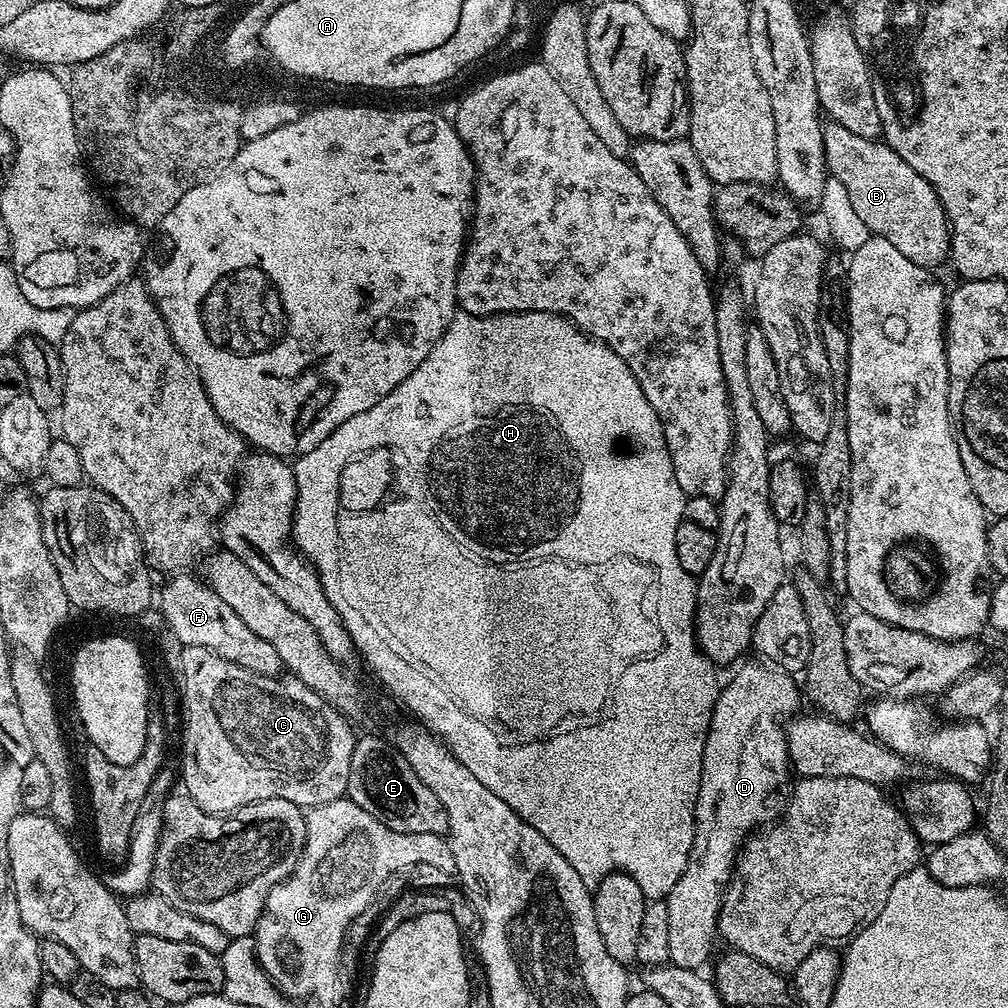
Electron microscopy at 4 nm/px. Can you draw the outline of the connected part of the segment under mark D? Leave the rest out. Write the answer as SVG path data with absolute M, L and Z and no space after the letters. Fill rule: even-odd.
M760 663L764 664L746 665L725 688L723 685L712 711L704 747L700 792L696 795L696 840L688 855L686 870L666 897L670 922L670 961L680 968L703 969L703 964L708 960L708 951L712 948L712 939L718 936L720 906L733 879L738 853L746 837L759 829L756 828L759 824L767 825L773 819L772 807L776 804L776 787L780 784L776 772L782 771L784 764L786 768L786 748L783 743L776 744L776 724L783 725L784 716L791 717L797 711L800 688L786 669L779 668L779 663Z

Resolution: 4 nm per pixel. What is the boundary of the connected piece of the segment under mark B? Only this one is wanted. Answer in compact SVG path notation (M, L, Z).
M832 120L824 127L824 159L829 173L844 184L854 210L873 235L889 240L916 265L934 268L947 259L951 229L940 196L885 141L862 138Z

